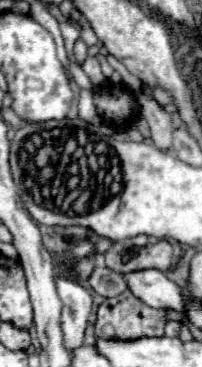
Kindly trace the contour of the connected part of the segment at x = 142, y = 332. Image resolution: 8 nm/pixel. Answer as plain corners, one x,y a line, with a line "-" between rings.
130,289
118,297
106,299
98,309
96,337
102,339
142,339
162,337
166,311
148,307
136,299

